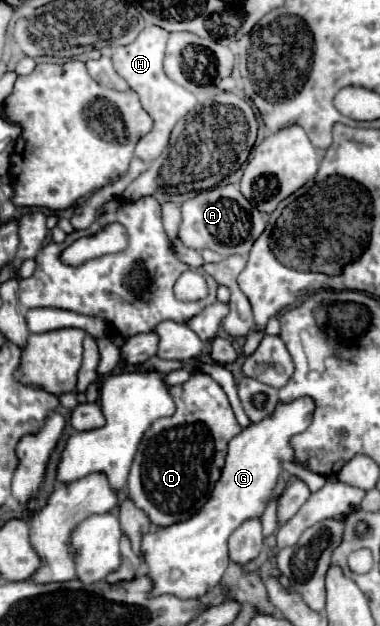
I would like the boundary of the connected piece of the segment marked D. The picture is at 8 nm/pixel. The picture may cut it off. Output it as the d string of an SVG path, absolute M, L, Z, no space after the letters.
M193 373L187 383L175 385L171 389L171 395L175 399L177 411L171 417L163 417L155 421L149 431L143 435L143 441L137 449L135 461L131 465L129 473L129 483L127 483L127 497L145 511L145 515L151 519L153 525L157 527L169 527L175 525L177 521L187 521L197 513L203 503L211 497L213 485L221 477L221 469L225 465L227 457L227 443L241 433L241 425L237 423L233 409L229 405L229 399L223 391L223 387L211 379L205 373Z

